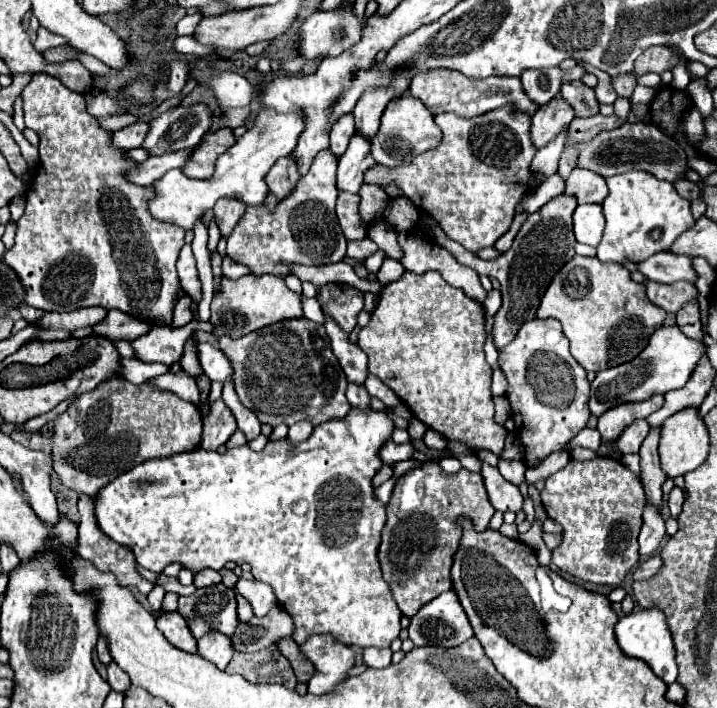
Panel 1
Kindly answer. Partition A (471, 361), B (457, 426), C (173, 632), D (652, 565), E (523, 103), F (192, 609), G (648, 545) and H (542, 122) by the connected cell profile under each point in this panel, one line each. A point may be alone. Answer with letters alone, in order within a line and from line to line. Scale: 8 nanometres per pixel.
A B
C
D
E
F
G
H

